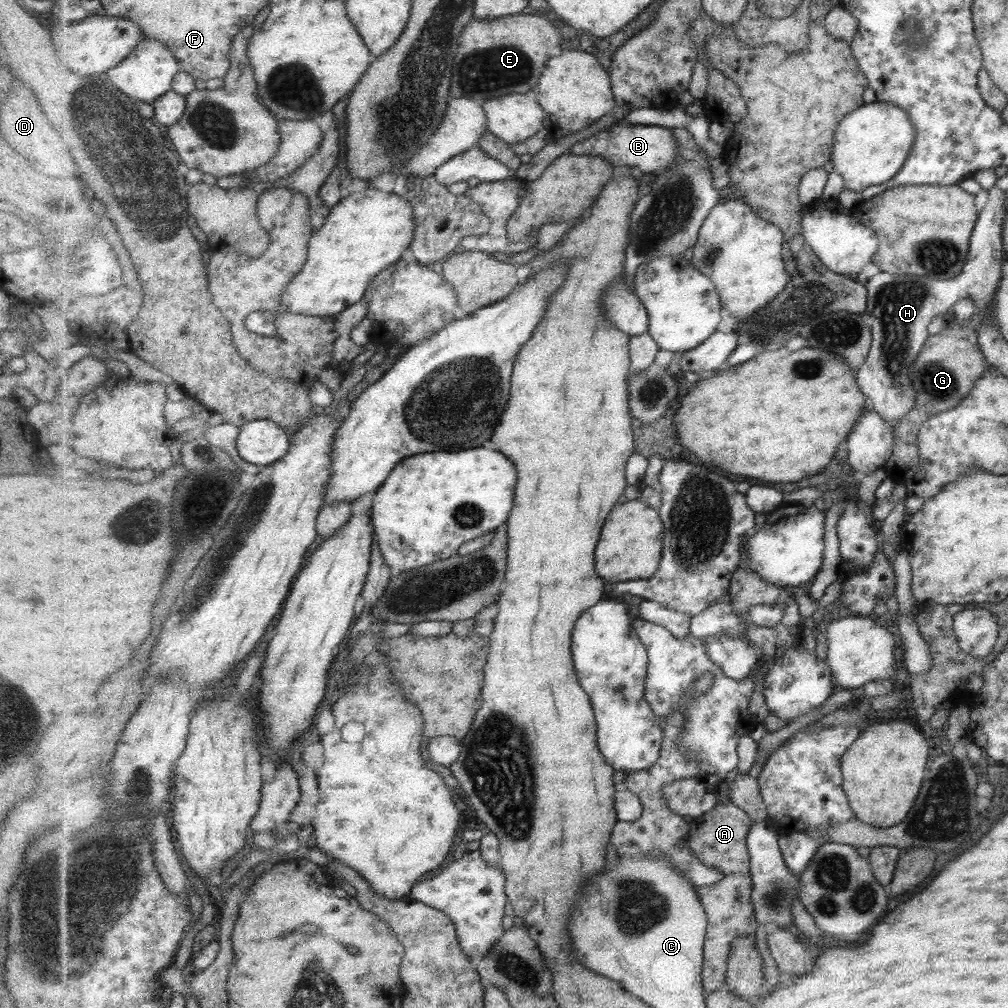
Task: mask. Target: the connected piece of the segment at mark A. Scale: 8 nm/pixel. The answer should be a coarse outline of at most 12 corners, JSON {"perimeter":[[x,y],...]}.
{"perimeter":[[719,803],[688,846],[722,870],[696,887],[708,927],[706,994],[725,987],[735,939],[757,936],[748,836],[754,820]]}

